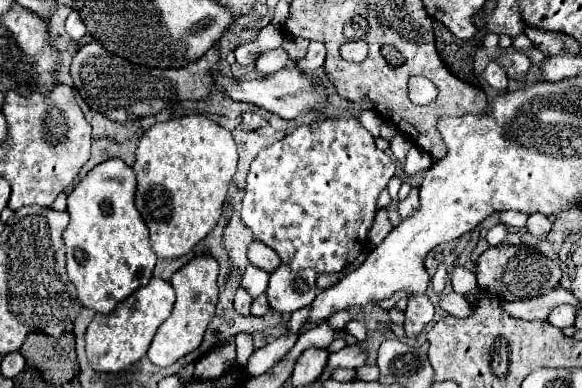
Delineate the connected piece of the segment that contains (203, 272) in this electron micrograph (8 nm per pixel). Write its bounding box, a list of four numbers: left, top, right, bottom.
[147,256,219,366]

